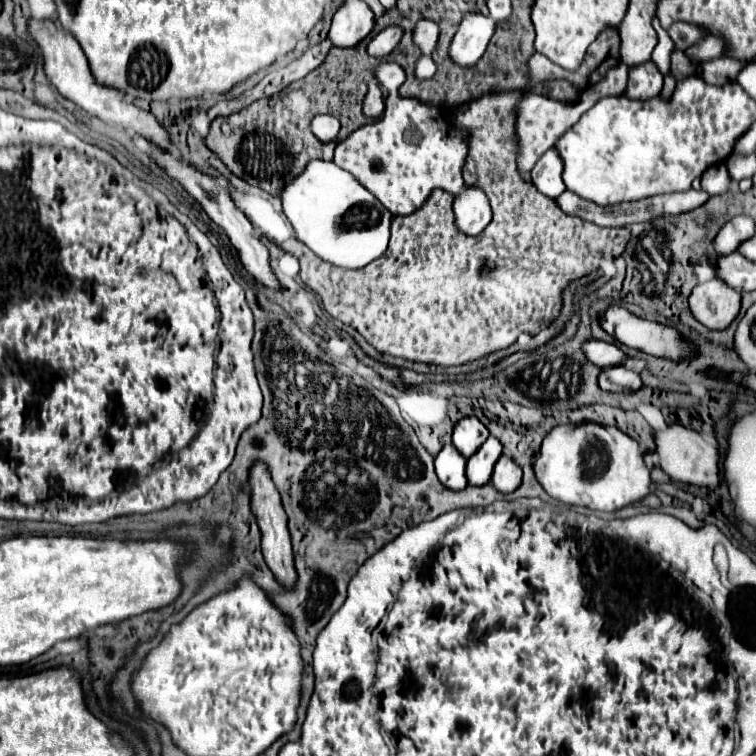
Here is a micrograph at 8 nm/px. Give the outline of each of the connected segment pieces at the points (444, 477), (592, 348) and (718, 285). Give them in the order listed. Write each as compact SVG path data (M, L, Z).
M445 444L435 456L435 472L439 480L451 490L461 490L463 486L467 486L465 458L453 444Z
M589 340L587 344L583 344L583 350L585 350L587 358L601 368L619 366L627 358L627 354L617 344L609 344L609 342L601 342L601 340Z
M719 276L709 282L697 284L689 296L689 308L703 326L725 330L739 314L741 294L729 284L723 284Z

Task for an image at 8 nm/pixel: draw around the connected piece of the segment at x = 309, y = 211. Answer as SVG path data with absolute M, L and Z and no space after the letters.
M311 160L305 170L281 190L281 202L297 238L319 258L335 266L363 268L387 250L393 214L387 212L351 172L345 172L335 162Z

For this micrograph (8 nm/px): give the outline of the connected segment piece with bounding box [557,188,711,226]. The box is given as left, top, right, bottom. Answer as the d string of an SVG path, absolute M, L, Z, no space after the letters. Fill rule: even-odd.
M565 190L559 198L557 198L557 204L559 208L563 208L563 212L567 214L577 214L581 216L583 220L589 220L589 222L595 222L599 226L631 226L631 224L637 224L637 222L649 222L649 220L655 220L659 216L665 216L665 214L681 214L681 212L691 212L699 206L703 206L711 196L703 190L687 190L687 192L675 192L675 194L663 194L663 196L651 196L647 200L635 200L635 202L623 202L623 204L615 204L615 206L599 206L591 200L585 200L581 198L579 194L571 192L571 190Z

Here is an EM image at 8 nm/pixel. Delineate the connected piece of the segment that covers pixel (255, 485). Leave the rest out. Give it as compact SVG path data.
M253 462L251 470L249 470L249 488L251 488L251 510L253 510L253 514L257 518L257 524L259 524L259 530L261 530L261 550L263 550L265 562L283 586L293 588L297 576L295 576L295 566L293 566L293 552L291 552L291 536L289 536L289 528L287 528L287 514L285 514L279 490L273 484L273 478L269 474L267 464Z

